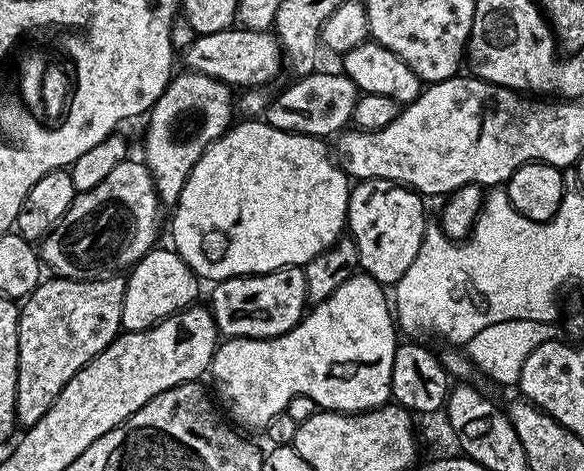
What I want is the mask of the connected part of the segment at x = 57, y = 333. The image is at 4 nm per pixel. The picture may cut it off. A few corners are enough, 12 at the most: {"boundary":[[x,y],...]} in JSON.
{"boundary":[[47,277],[18,312],[29,428],[122,330],[126,280]]}

